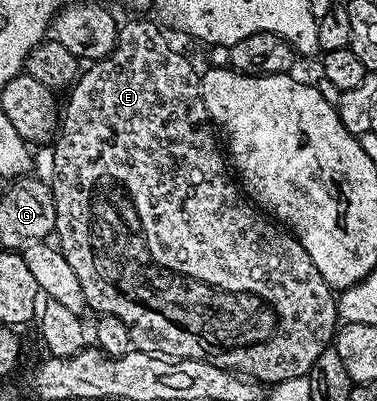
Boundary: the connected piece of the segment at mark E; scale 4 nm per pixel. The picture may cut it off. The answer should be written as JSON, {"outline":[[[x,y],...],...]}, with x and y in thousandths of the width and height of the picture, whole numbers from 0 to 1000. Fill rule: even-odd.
{"outline":[[[353,42],[345,57],[324,55],[310,70],[310,110],[300,115],[294,135],[239,155],[204,190],[202,204],[180,229],[183,259],[175,267],[170,259],[167,284],[156,297],[156,324],[135,367],[141,374],[135,464],[151,544],[149,613],[162,618],[167,641],[178,641],[178,661],[199,671],[199,691],[210,691],[210,711],[220,711],[228,758],[239,768],[249,766],[257,781],[316,791],[316,800],[326,800],[326,810],[342,823],[342,853],[361,873],[393,885],[424,878],[430,888],[454,895],[544,895],[560,910],[581,910],[605,925],[623,925],[634,935],[647,935],[653,945],[668,945],[695,960],[732,960],[772,943],[817,938],[825,910],[836,910],[846,880],[865,875],[886,853],[899,823],[886,718],[875,716],[867,701],[857,701],[857,681],[836,671],[836,651],[814,641],[814,621],[804,621],[798,603],[764,574],[748,571],[732,554],[706,544],[645,484],[642,469],[623,454],[602,414],[570,309],[549,282],[549,262],[538,252],[533,229],[533,187],[501,160],[496,140],[477,137],[438,100],[435,82],[440,85],[414,55],[393,57],[385,42]],[[374,616],[395,623],[398,641],[422,663],[440,666],[469,686],[493,686],[523,706],[546,706],[554,716],[610,726],[618,736],[374,736]]]}

